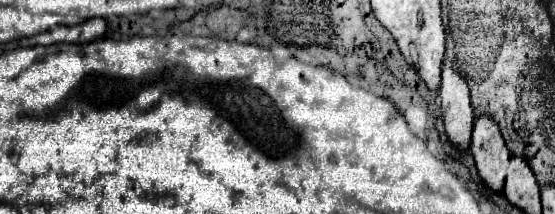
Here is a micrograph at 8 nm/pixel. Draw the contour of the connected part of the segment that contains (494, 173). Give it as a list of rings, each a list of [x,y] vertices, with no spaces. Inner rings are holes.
[[[490,117],[476,119],[470,151],[484,185],[494,193],[502,193],[510,151],[500,135],[498,125]]]

